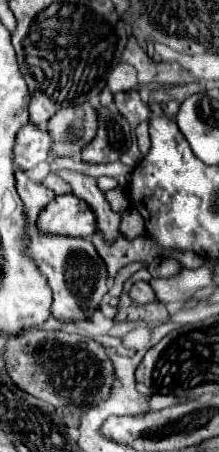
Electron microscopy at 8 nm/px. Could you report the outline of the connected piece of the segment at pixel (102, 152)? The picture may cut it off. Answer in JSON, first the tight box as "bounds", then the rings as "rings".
{"bounds":[82,104,132,162],"rings":[[[114,104],[96,106],[98,112],[98,132],[96,138],[82,150],[84,162],[116,162],[120,152],[126,152],[132,144],[130,126],[124,122],[124,116],[116,110]]]}

